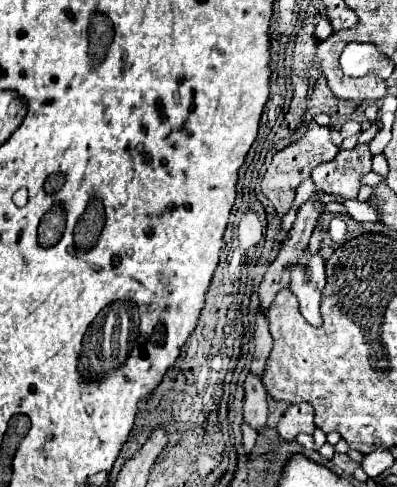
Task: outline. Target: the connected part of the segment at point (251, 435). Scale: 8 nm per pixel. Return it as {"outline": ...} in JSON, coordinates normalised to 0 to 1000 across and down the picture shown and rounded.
{"outline":[[[620,869],[607,873],[610,889],[612,889],[612,918],[617,928],[630,934],[640,916],[645,914],[650,889],[637,881],[630,879]]]}

